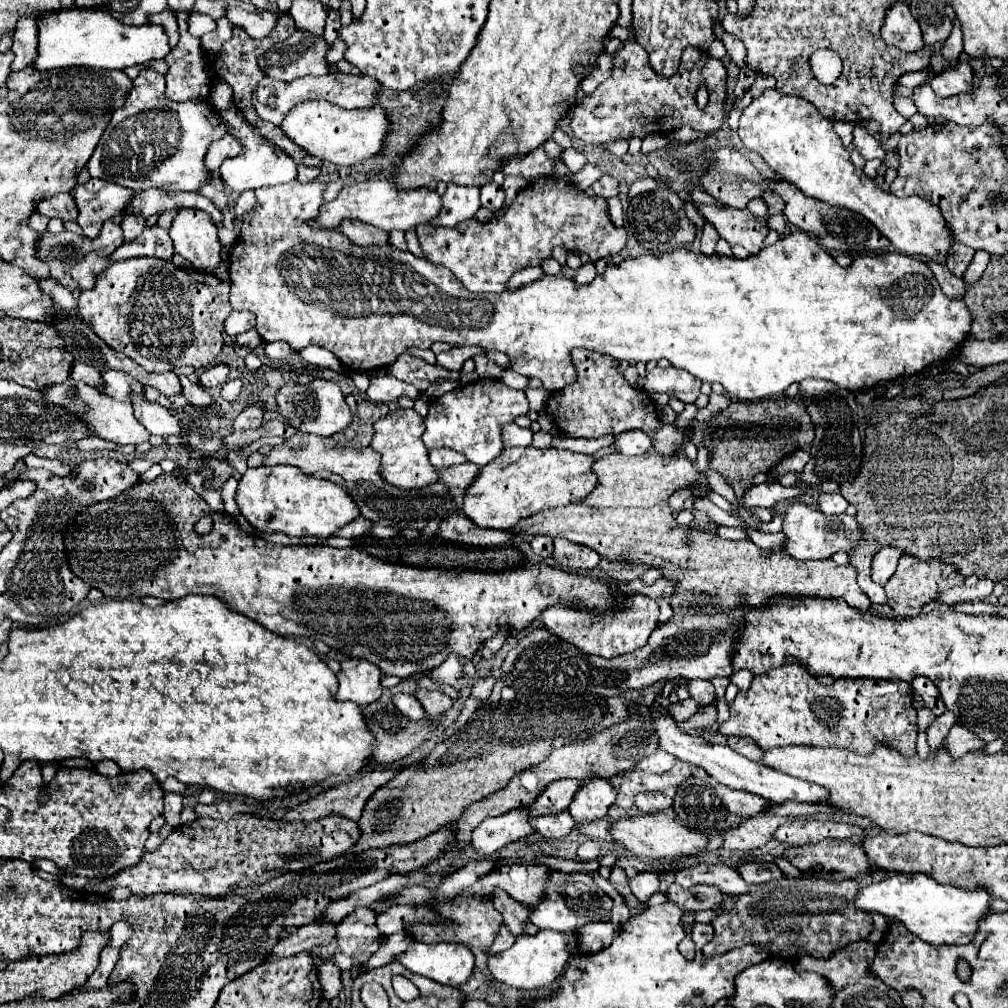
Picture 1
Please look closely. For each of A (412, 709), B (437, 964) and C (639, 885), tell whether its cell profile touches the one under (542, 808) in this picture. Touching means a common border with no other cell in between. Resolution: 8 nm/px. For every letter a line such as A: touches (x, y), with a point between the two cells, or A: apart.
A: apart
B: apart
C: apart

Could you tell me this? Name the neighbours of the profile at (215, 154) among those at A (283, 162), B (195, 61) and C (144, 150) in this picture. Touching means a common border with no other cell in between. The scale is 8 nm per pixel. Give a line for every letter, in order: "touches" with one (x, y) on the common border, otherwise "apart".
A: touches (237, 155)
B: apart
C: touches (207, 153)

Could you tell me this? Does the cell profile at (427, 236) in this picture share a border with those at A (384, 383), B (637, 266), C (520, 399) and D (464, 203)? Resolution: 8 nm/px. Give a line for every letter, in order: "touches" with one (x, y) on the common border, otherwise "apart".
A: apart
B: touches (460, 280)
C: apart
D: touches (453, 225)

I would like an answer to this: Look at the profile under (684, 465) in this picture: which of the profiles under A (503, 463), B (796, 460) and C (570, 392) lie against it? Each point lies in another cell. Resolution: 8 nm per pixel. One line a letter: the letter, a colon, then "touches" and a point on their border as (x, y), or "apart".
A: touches (596, 481)
B: apart
C: touches (661, 454)

